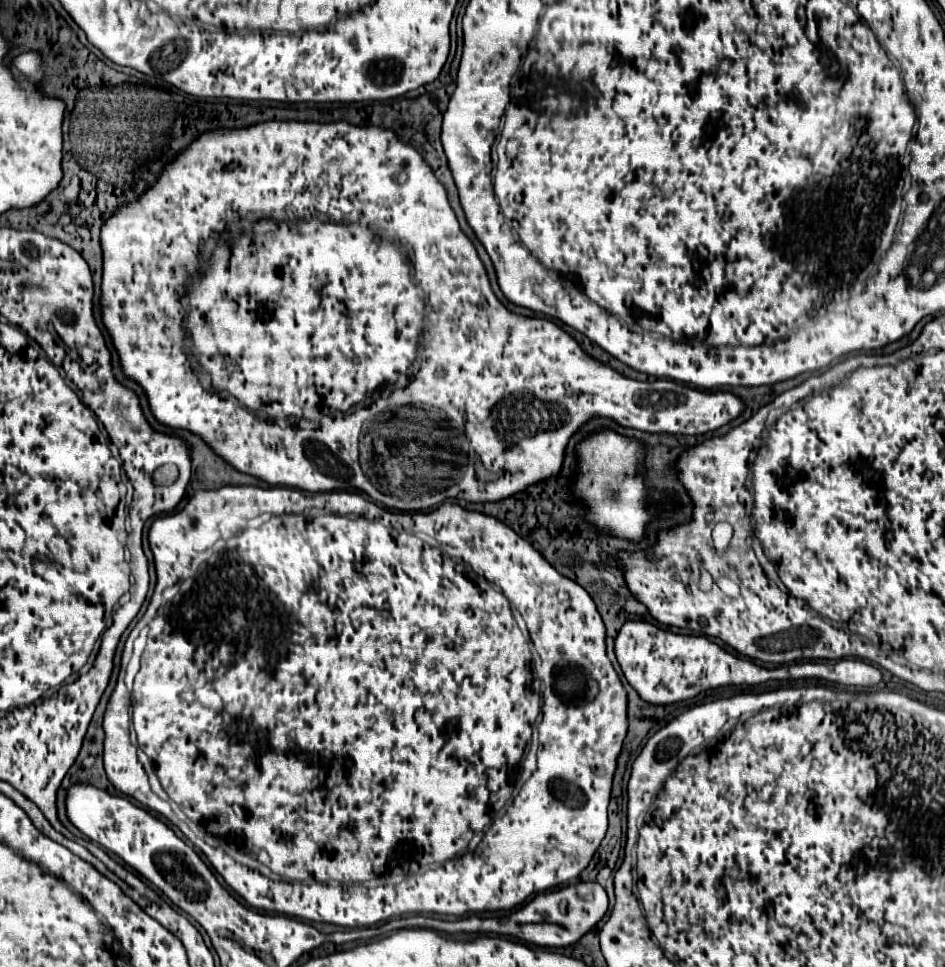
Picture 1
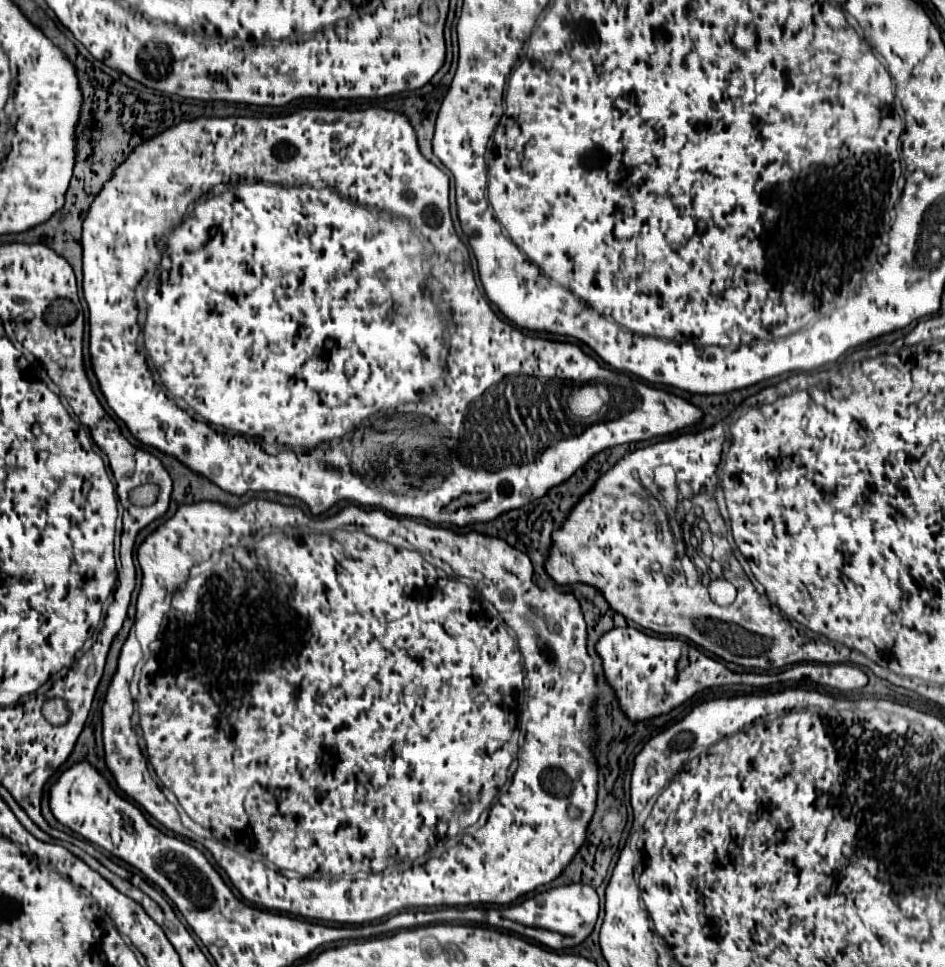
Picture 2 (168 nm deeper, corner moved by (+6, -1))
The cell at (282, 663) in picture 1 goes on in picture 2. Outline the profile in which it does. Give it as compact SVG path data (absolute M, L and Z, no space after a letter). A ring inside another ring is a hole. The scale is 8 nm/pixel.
M252 500L252 502L250 502L250 504L244 504L244 506L242 506L242 508L236 508L236 510L230 510L230 508L228 508L228 506L222 506L222 504L218 504L218 502L198 502L198 504L186 504L186 506L180 506L180 508L178 508L178 512L176 512L176 514L174 514L174 516L172 516L172 518L170 518L170 520L166 520L166 522L164 522L164 524L162 524L162 526L160 526L160 528L158 528L158 530L156 530L156 532L152 532L152 534L150 534L150 536L148 536L148 538L146 538L146 540L144 540L144 544L142 544L142 546L140 546L140 548L138 548L138 562L140 562L140 568L142 568L142 588L144 588L144 590L142 590L142 588L140 588L140 594L138 594L138 608L142 608L142 606L144 606L144 604L152 604L152 600L164 600L164 598L166 598L166 596L168 596L168 594L172 594L172 592L176 592L176 590L178 590L178 589L179 589L179 587L180 587L180 586L181 586L181 585L183 585L183 584L185 584L185 583L186 583L186 586L184 586L184 590L178 590L178 592L176 592L176 594L174 594L174 596L172 596L172 608L170 608L170 612L168 612L168 614L166 614L166 616L164 616L164 624L162 624L162 630L160 630L160 634L158 634L158 640L156 640L156 642L152 642L152 646L150 646L150 658L148 658L148 662L146 662L146 664L144 664L144 668L142 668L142 666L141 666L141 665L140 665L140 668L139 668L139 669L135 669L135 673L134 673L134 668L136 668L136 664L138 664L138 662L140 662L140 658L142 658L142 650L140 650L140 644L138 644L138 640L136 640L136 636L134 636L134 630L130 630L130 636L128 636L128 640L126 640L126 642L124 642L124 646L122 646L122 652L120 652L120 655L119 655L119 658L118 658L118 663L117 663L117 668L116 668L116 674L114 674L114 678L112 678L112 679L111 679L111 681L110 681L110 683L109 683L109 686L108 686L108 689L107 689L107 692L106 692L106 696L105 696L105 702L104 702L104 706L102 706L102 722L104 722L104 750L106 750L106 764L108 764L108 768L110 768L110 772L112 772L112 774L114 774L114 778L116 778L116 784L118 784L118 788L120 788L120 790L124 790L124 792L126 792L126 794L128 794L128 796L130 796L130 798L132 798L132 800L134 800L134 802L138 802L138 804L140 804L140 806L142 806L142 808L144 808L144 810L146 810L146 812L148 812L148 814L150 814L150 816L152 816L152 818L156 818L156 820L158 820L158 822L160 822L160 824L164 824L164 826L166 826L166 828L170 828L170 830L172 830L172 832L176 832L176 834L182 834L182 836L188 836L188 838L189 838L189 839L191 839L191 840L193 840L193 841L196 841L196 842L199 842L199 843L201 843L201 844L202 844L202 845L203 845L203 846L204 846L204 848L205 848L205 849L207 849L207 850L208 850L208 851L209 851L209 852L210 852L210 853L211 853L211 854L212 854L212 856L214 856L214 860L216 860L216 862L218 862L218 866L222 866L222 868L224 868L224 870L226 870L226 874L228 874L228 878L230 878L230 880L232 880L232 884L234 884L234 886L236 886L236 888L238 888L238 890L240 890L240 894L242 894L242 896L244 896L244 898L246 898L246 900L248 900L248 902L252 902L252 904L260 904L260 906L262 906L262 908L268 908L268 910L276 910L276 912L286 912L286 914L296 914L296 916L304 916L304 918L314 918L314 920L326 920L326 922L328 922L328 920L332 920L332 922L338 922L338 924L364 924L364 922L374 922L374 920L380 920L380 918L384 918L384 916L388 916L388 914L394 914L394 912L398 912L398 910L402 910L402 908L420 908L420 906L422 906L422 908L436 908L436 906L470 906L470 904L510 904L510 902L514 902L514 900L516 900L516 898L518 898L518 896L522 896L522 894L528 894L528 892L532 892L532 890L536 890L536 888L538 888L538 886L542 886L542 884L550 884L550 882L552 882L552 880L554 880L554 878L558 878L558 876L560 876L560 872L562 872L562 870L564 870L564 868L566 868L566 866L568 866L568 864L570 864L570 860L572 860L572 858L574 858L574 854L576 854L576 852L578 852L578 848L580 848L580 846L582 846L582 842L584 842L584 838L586 838L586 826L588 826L588 822L590 822L590 818L592 818L592 814L594 814L594 810L596 810L596 788L598 788L598 766L596 766L596 758L594 758L594 750L592 750L592 742L590 742L590 738L592 738L592 736L594 736L594 728L592 728L592 726L594 726L594 720L592 720L592 714L590 714L590 708L592 708L592 702L594 702L594 692L596 692L596 680L594 680L594 666L592 666L592 658L590 658L590 656L588 656L588 652L586 652L586 622L584 622L584 616L582 616L582 612L580 612L580 606L578 606L578 600L576 600L576 598L574 598L574 596L572 596L572 594L560 594L560 592L554 592L554 590L542 590L542 588L538 588L538 586L536 586L536 582L534 582L534 568L532 568L532 562L530 562L530 558L528 558L528 556L526 556L526 554L522 554L522 552L520 552L520 550L516 550L516 548L512 548L512 546L510 546L510 544L506 544L506 542L504 542L504 540L500 540L500 538L486 538L486 536L484 536L484 534L478 534L478 532L468 532L468 534L454 534L454 532L450 532L450 530L446 530L446 528L438 528L438 526L428 526L428 524L422 524L422 522L414 522L414 520L410 520L410 518L400 518L400 520L398 520L398 518L394 518L394 516L388 516L388 514L386 514L386 512L380 512L380 510L372 510L372 512L364 512L364 510L360 510L360 508L356 508L356 506L348 506L348 508L344 508L344 510L342 510L342 512L340 512L340 514L336 514L336 516L330 516L330 518L312 518L312 516L307 516L307 515L306 515L306 514L302 514L302 510L298 510L298 508L288 508L288 506L282 506L282 504L276 504L276 502L266 502L266 500ZM292 520L296 520L296 522L300 522L300 520L308 520L308 522L306 522L306 524L308 524L308 526L300 526L300 524L296 524L296 522L292 522ZM322 524L326 524L326 526L322 526ZM310 526L312 526L312 528L314 528L314 526L316 526L316 530L312 530L312 528L310 528ZM324 528L326 528L326 530L324 530ZM246 542L254 542L254 546L246 546ZM392 543L393 543L393 544L392 544ZM224 549L225 549L225 550L227 550L227 549L229 549L229 552L228 552L228 554L229 554L229 555L227 555L227 554L226 554L226 553L224 553ZM408 549L409 549L409 550L408 550ZM416 550L417 550L417 551L418 551L418 552L416 552ZM214 552L215 552L215 555L214 555L214 556L213 556L213 557L211 557L211 556L212 556L212 554L214 554ZM420 553L421 553L421 554L420 554ZM221 556L225 556L225 557L226 557L226 556L228 556L228 560L223 560L223 561L226 561L226 562L224 562L224 565L225 565L225 567L224 567L224 568L226 568L226 569L228 569L228 570L226 570L226 572L222 572L222 574L220 574L220 561L219 561L219 559L220 559L220 558L221 558ZM424 559L425 559L425 560L424 560ZM426 561L427 561L427 562L426 562ZM428 562L429 562L429 563L430 563L430 564L428 564ZM432 565L433 565L433 566L432 566ZM445 565L448 565L448 566L450 566L450 568L451 568L451 569L452 569L452 571L453 571L453 572L454 572L454 574L458 574L458 576L464 576L464 578L470 578L470 580L472 580L472 584L474 584L474 588L476 588L476 590L478 590L478 592L480 592L480 594L482 594L482 596L486 596L486 600L488 600L488 602L492 602L492 604L494 604L494 608L496 608L496 610L498 610L498 612L500 612L500 616L502 616L502 620L504 620L504 622L500 622L500 620L494 620L494 622L492 622L492 620L490 620L490 616L488 616L488 614L486 614L486 610L484 610L484 606L482 606L482 602L484 602L484 600L482 600L482 596L476 596L476 594L474 594L474 590L470 590L470 588L468 588L468 586L466 586L466 584L462 584L462 582L460 582L460 580L456 580L456 578L452 578L452 576L446 576L446 574L444 574L444 571L445 571ZM434 567L436 567L436 568L434 568ZM438 568L441 568L441 569L443 569L443 570L438 570ZM194 570L202 570L202 574L198 574L198 576L194 576L194 575L195 575L195 574L194 574L194 573L195 573L195 572L194 572ZM193 576L194 576L194 578L191 578L191 577L193 577ZM220 576L222 576L222 578L220 578ZM220 580L222 580L222 606L216 606L216 600L218 600L218 596L216 596L216 586L220 586ZM212 604L214 604L214 606L212 606ZM504 624L506 624L506 626L508 626L508 628L512 628L512 630L514 630L514 632L516 632L516 640L518 640L518 644L516 644L516 640L514 640L514 638L512 638L512 636L510 636L510 634L508 634L508 632L506 632L506 626L504 626ZM544 646L546 646L546 648L544 648ZM518 648L520 648L520 652L522 652L522 656L524 656L524 670L526 670L526 676L524 676L524 684L526 684L526 692L528 692L528 712L530 712L530 720L528 720L528 724L526 724L526 738L524 738L524 746L522 746L522 748L520 748L520 750L518 750L518 716L520 716L520 698L522 698L522 692L524 692L524 686L522 686L522 664L520 664L520 656L518 656ZM544 650L546 650L546 652L544 652ZM141 668L142 668L142 670L144 670L144 672L142 672L142 678L140 678L140 677L141 677ZM570 668L572 668L572 670L570 670ZM132 676L133 676L133 680L132 680ZM139 680L140 680L140 684L138 684L138 682L139 682ZM130 682L131 682L131 684L130 684ZM138 688L140 688L140 694L138 694L138 693L139 693L139 692L137 692L137 689L138 689ZM130 690L131 690L131 694L130 694ZM137 695L138 695L138 710L140 710L140 728L142 728L142 732L144 732L144 738L146 738L146 748L148 748L148 756L150 756L150 764L152 764L152 766L154 766L154 768L156 768L156 774L158 774L158 778L160 778L160 780L162 780L162 784L164 784L164 786L166 786L166 790L164 790L164 789L163 789L163 788L161 788L161 785L160 785L160 784L158 784L158 783L157 783L157 781L156 781L156 780L155 780L155 779L154 779L154 778L152 778L152 776L151 776L151 774L150 774L150 770L148 770L148 762L147 762L147 758L146 758L146 757L144 757L144 754L143 754L143 752L142 752L142 750L138 750L138 746L140 746L140 744L138 744L138 738L142 738L142 733L140 733L140 731L139 731L139 728L138 728L138 725L137 725L137 724L138 724L138 719L139 719L139 713L138 713L138 711L137 711L137 710L136 710L136 711L135 711L135 712L134 712L134 700L132 700L132 696L133 696L133 698L134 698L134 699L136 699L136 698L137 698ZM132 714L134 714L134 715L133 715L133 718L132 718ZM132 720L133 720L133 723L134 723L134 724L132 724ZM134 725L135 725L135 728L136 728L136 730L137 730L137 737L138 737L138 738L136 738L136 730L134 730ZM516 752L518 752L518 762L520 762L520 764L518 764L518 770L516 770L516 774L514 774L514 778L512 778L512 784L510 784L510 788L508 788L508 792L506 792L506 794L502 794L502 796L500 796L500 800L498 800L498 804L494 804L494 806L492 806L492 800L494 800L494 796L496 796L496 794L498 794L498 792L500 792L500 788L502 788L502 786L500 786L500 784L502 784L502 782L500 782L500 776L498 776L498 778L492 778L492 782L486 782L486 772L492 772L492 774L506 774L506 772L508 772L508 766L510 766L510 764L512 764L512 760L514 760L514 758L516 758ZM494 780L498 780L498 782L494 782ZM488 800L490 800L490 802L488 802ZM432 808L434 808L434 810L432 810ZM484 810L490 810L490 812L488 812L488 820L486 820L486 824L484 824L484 826L482 826L482 828L478 828L478 830L476 830L476 832L472 832L472 834L466 834L466 832L464 832L464 834L462 834L462 830L464 830L464 828L468 828L468 826L474 826L474 824L476 824L476 822L478 822L478 818L480 818L480 814L482 814L482 812L484 812ZM211 833L212 833L212 836L211 836ZM458 834L462 834L462 838L460 838L460 840L458 840L458 842L456 842L456 844L452 844L452 846L446 846L446 844L448 844L448 840L450 840L450 838L456 838L456 836L458 836ZM211 838L212 838L212 840L204 840L204 839L211 839ZM250 862L252 862L252 864L250 864ZM270 864L272 864L272 866L274 866L274 868L276 868L276 870L278 870L278 872L270 872ZM282 870L290 870L290 872L296 872L296 874L298 874L298 876L292 876L292 878L288 878L288 876L286 876L286 872L282 872ZM358 872L366 872L366 878L354 878L354 876L356 876L356 874L358 874Z

